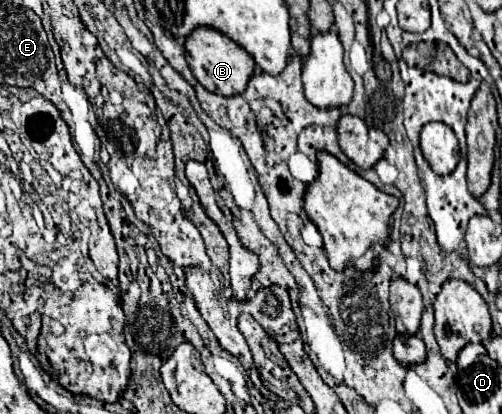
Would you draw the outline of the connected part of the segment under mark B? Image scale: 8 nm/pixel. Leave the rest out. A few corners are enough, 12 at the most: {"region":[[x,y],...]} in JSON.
{"region":[[208,26],[188,34],[186,62],[210,92],[242,92],[256,66]]}

